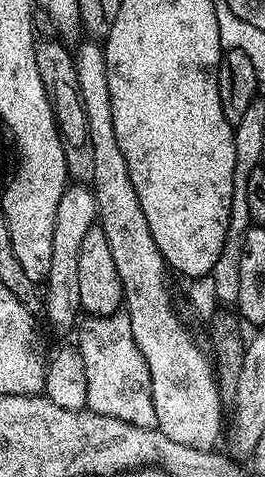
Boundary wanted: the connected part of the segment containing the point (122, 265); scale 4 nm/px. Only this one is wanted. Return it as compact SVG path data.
M78 43L75 48L77 77L79 78L79 94L83 102L83 110L87 110L87 130L91 130L91 146L94 147L93 157L95 174L91 181L93 197L97 199L97 218L103 234L107 234L107 246L111 246L111 254L115 257L115 270L119 270L119 282L123 293L123 310L131 318L131 334L135 338L135 346L146 362L151 376L151 398L155 402L155 418L157 429L167 438L172 438L183 446L195 446L195 450L213 450L218 447L217 439L222 439L221 415L223 409L219 402L217 381L213 375L213 365L206 349L197 345L195 337L189 333L187 325L181 321L177 308L173 305L173 292L169 289L171 269L165 263L159 246L155 246L155 238L151 238L151 226L147 226L147 218L143 218L143 206L139 206L139 194L135 194L135 186L131 184L131 174L127 174L127 162L123 159L123 150L119 150L119 138L115 138L115 118L111 118L111 90L107 87L107 62L105 50L100 43Z

